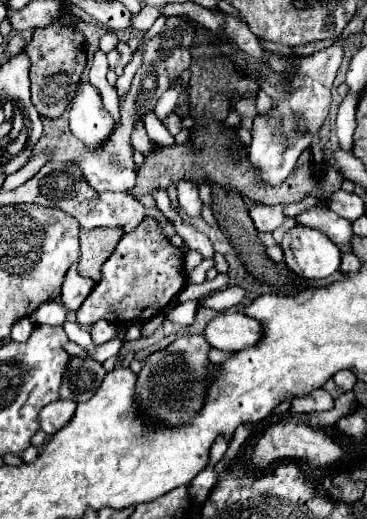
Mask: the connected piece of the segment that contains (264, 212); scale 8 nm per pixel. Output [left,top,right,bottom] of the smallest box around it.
[249,204,283,232]

